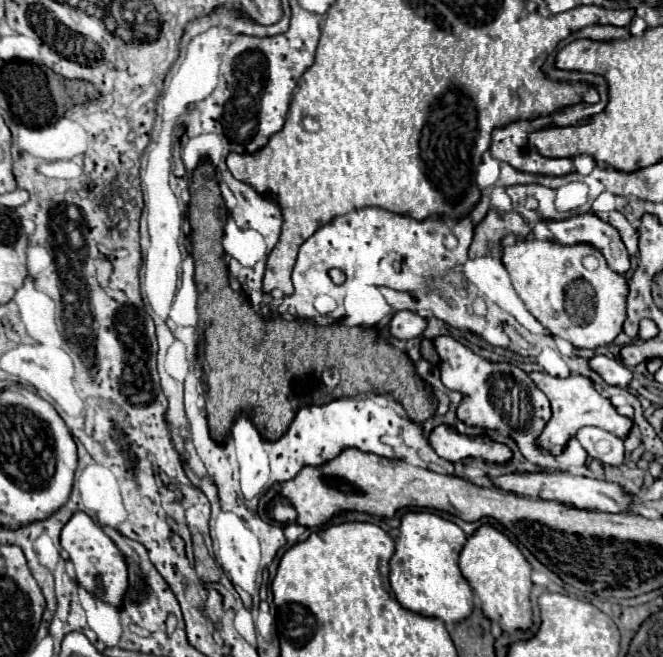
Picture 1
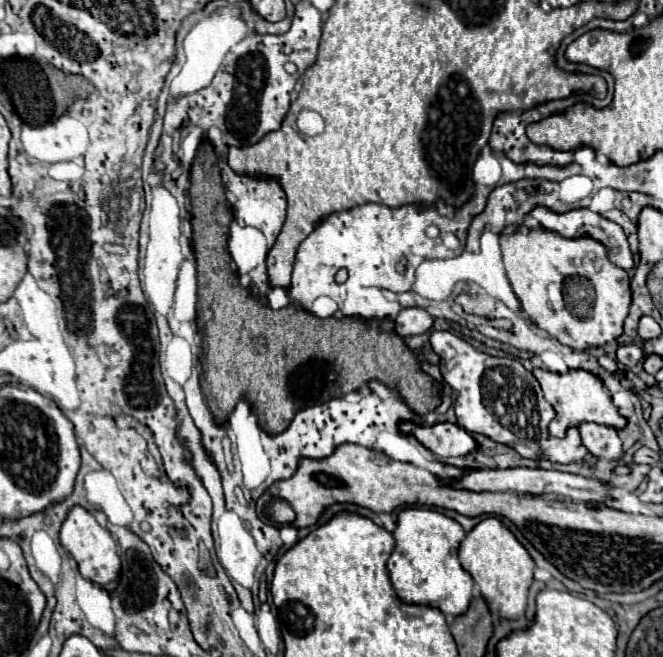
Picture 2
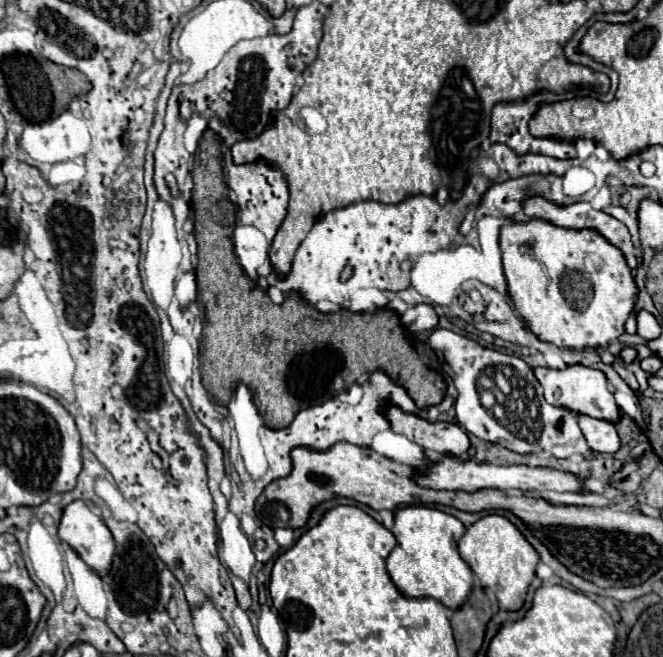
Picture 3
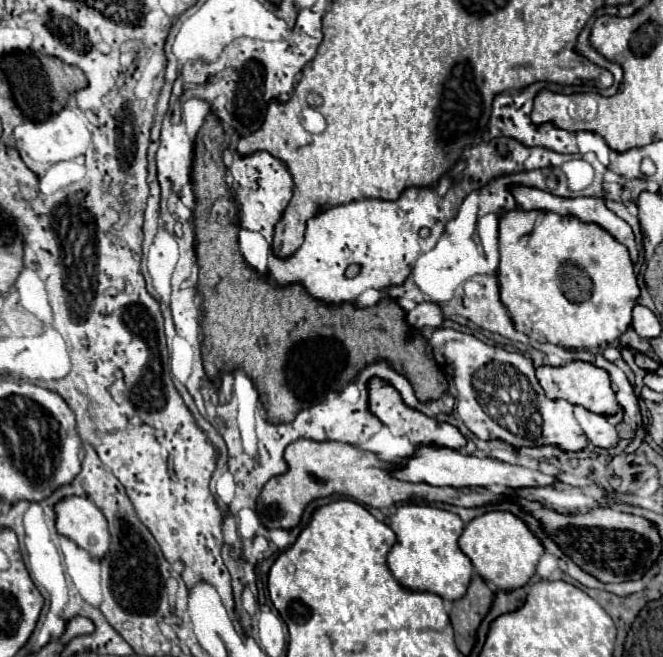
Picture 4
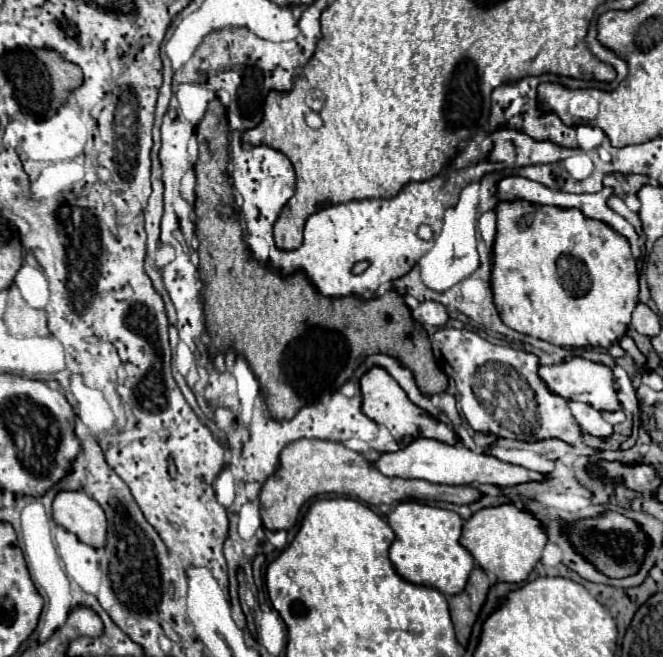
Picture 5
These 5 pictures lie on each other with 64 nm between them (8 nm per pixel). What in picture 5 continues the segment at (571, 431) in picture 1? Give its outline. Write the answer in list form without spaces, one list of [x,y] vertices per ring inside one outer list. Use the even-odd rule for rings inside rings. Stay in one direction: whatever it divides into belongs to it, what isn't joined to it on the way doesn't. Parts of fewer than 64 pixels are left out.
[[[572,358],[568,362],[562,364],[554,364],[554,366],[540,366],[538,376],[542,378],[542,382],[548,386],[548,390],[556,396],[562,396],[566,400],[576,400],[576,402],[584,402],[588,406],[592,406],[594,410],[620,410],[620,402],[616,398],[616,390],[614,390],[614,378],[612,378],[612,370],[590,362],[586,358]]]

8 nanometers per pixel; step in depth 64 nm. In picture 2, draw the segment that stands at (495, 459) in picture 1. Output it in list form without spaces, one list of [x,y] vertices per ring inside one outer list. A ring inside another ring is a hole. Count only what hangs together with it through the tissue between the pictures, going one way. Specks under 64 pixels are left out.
[[[402,422],[400,430],[414,434],[428,450],[442,458],[466,456],[478,450],[478,442],[460,430],[456,424],[434,424],[434,426],[416,426],[412,422]]]

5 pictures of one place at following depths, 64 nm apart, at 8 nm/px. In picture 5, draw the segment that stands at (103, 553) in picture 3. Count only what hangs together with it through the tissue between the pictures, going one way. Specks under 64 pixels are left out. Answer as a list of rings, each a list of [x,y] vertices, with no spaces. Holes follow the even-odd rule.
[[[60,492],[54,498],[52,504],[52,516],[54,522],[64,528],[66,532],[74,534],[80,542],[92,546],[92,548],[104,548],[106,546],[106,516],[100,504],[92,498],[88,498],[84,492]]]

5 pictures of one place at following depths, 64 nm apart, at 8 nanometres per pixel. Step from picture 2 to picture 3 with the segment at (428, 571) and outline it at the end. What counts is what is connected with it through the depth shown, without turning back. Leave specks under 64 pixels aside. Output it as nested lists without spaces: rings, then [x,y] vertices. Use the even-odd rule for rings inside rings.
[[[406,506],[396,510],[392,534],[397,545],[386,560],[392,582],[406,598],[434,598],[450,610],[458,610],[474,586],[474,574],[458,554],[458,540],[466,528],[446,512],[428,506]]]

